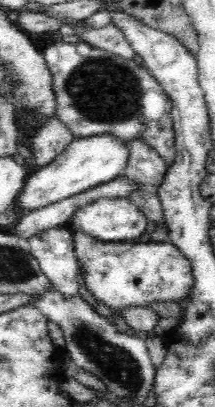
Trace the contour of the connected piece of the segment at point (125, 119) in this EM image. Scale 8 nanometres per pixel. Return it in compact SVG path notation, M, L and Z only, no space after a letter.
M64 41L54 42L53 44L45 47L43 55L45 55L47 69L52 76L53 95L56 96L56 117L59 118L59 120L71 131L74 140L84 139L87 138L87 136L93 135L113 135L114 138L122 140L123 143L128 144L133 138L141 138L142 142L148 144L155 152L158 152L158 154L161 155L161 158L163 158L163 160L166 162L167 167L171 166L175 156L175 147L173 142L174 124L172 123L172 116L169 116L169 112L171 112L172 109L172 104L167 94L165 94L165 91L163 91L162 86L159 86L159 83L155 81L153 75L149 73L148 69L145 67L139 68L139 66L137 66L133 60L123 60L117 55L95 47L91 47L89 53L85 54L85 56L79 56L77 53L77 44L67 43Z

